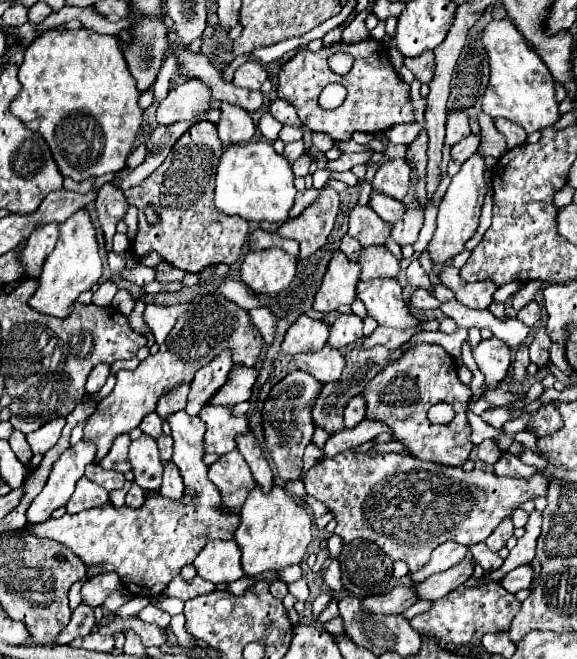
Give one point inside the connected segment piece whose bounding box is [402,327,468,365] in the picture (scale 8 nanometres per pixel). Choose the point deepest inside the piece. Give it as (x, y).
(452, 343)

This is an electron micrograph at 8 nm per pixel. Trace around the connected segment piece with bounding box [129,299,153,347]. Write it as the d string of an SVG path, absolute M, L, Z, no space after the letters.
M137 299L135 301L135 309L133 309L133 313L129 315L129 323L131 323L131 327L135 329L135 331L139 331L139 333L145 333L147 337L149 337L148 346L151 347L153 345L153 335L151 335L151 329L145 325L145 321L143 321L143 309L145 309L145 303L141 301L141 299Z

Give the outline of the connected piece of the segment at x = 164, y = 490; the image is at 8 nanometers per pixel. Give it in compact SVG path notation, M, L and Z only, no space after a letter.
M165 463L163 483L161 483L161 495L167 497L173 503L181 503L185 497L185 485L179 475L179 469L173 463Z

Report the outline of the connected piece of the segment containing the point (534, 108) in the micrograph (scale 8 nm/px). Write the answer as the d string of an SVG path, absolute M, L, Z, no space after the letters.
M509 19L491 21L481 33L481 43L489 55L491 81L483 95L483 111L493 119L505 117L521 125L529 135L553 125L559 119L559 107L553 93L553 77L547 65L531 51L525 37Z

